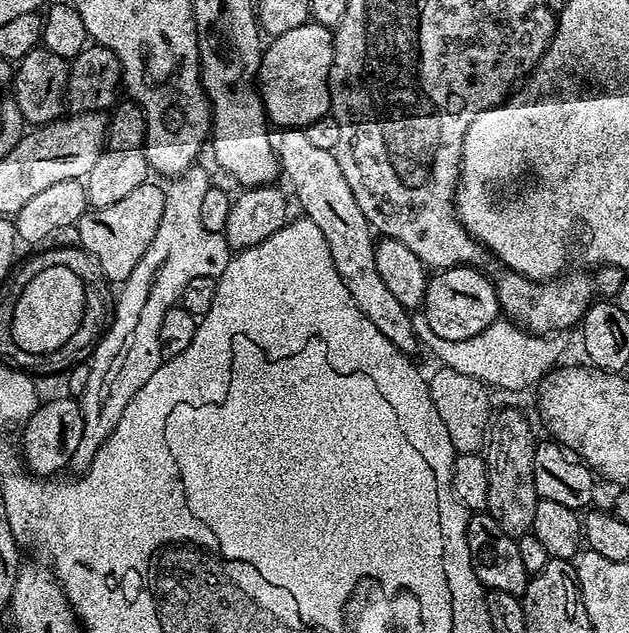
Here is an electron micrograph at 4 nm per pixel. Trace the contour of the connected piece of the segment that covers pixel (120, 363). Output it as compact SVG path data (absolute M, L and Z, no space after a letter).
M191 168L190 172L171 180L165 186L166 202L164 215L160 215L160 227L148 251L136 263L132 275L121 282L122 294L118 306L113 306L112 320L104 336L94 346L89 358L90 374L88 387L82 392L80 404L84 415L84 436L76 455L72 455L69 468L84 471L92 463L96 451L112 435L124 407L132 403L136 391L152 379L164 358L160 351L160 323L168 310L175 308L182 300L184 287L191 279L217 278L228 267L232 256L230 245L221 233L210 233L200 220L204 194L212 188L212 181L204 170Z

